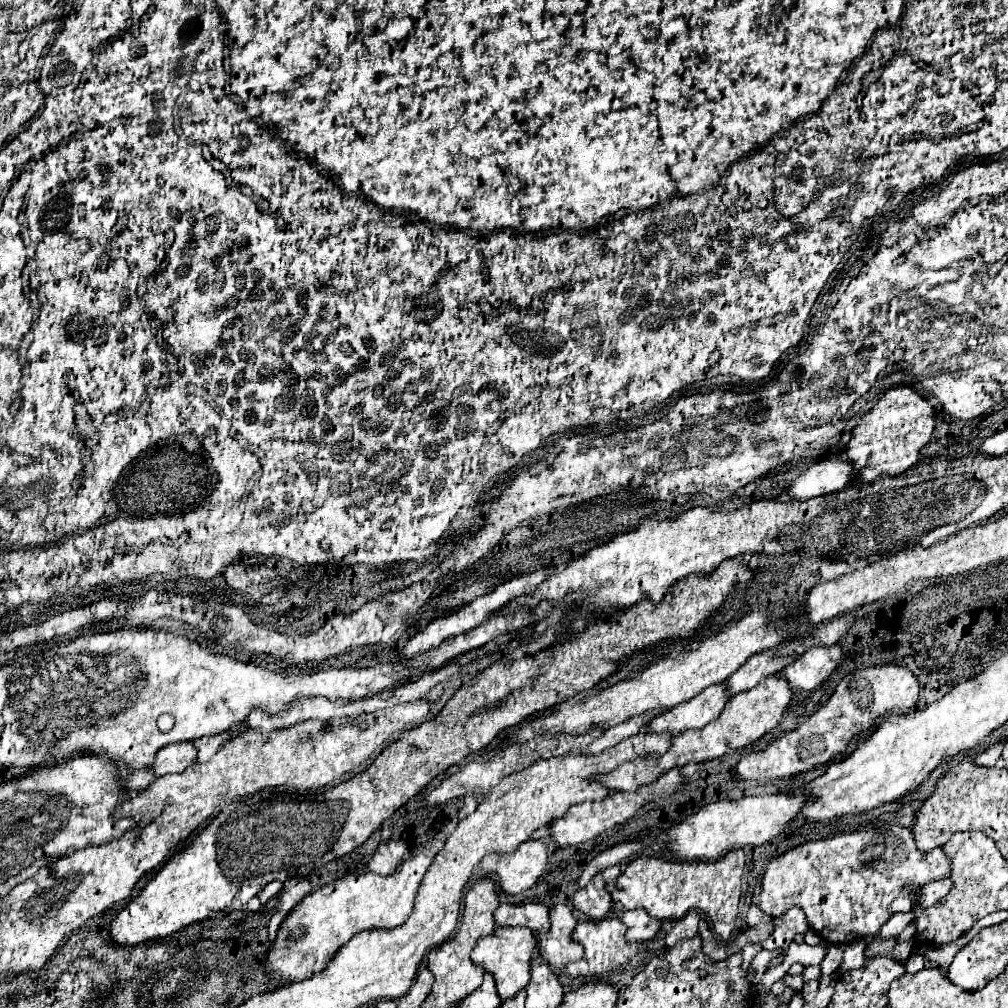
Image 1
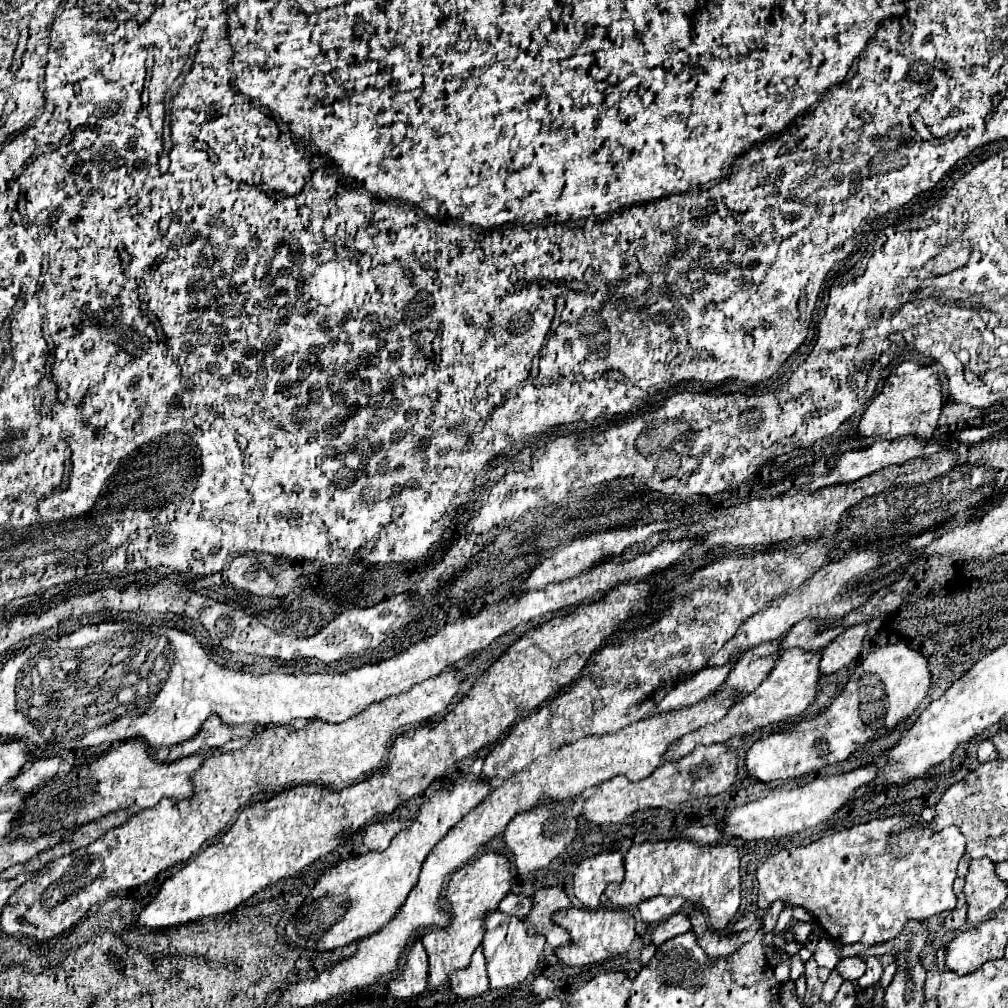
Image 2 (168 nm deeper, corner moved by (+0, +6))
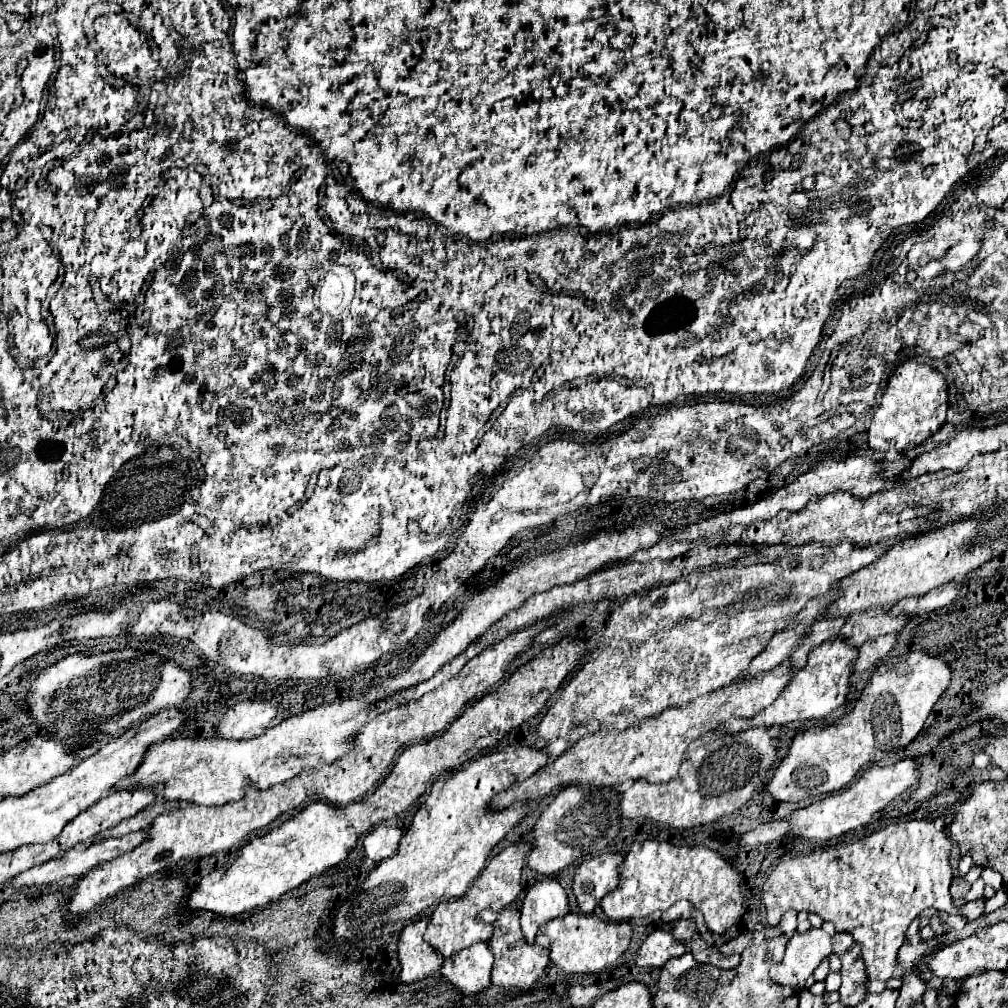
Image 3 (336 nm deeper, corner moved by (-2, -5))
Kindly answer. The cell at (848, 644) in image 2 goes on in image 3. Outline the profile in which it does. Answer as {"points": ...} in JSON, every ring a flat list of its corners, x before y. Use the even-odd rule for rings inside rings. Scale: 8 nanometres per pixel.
{"points":[[893,633,883,635,883,637,875,637,875,639,863,643,859,647,857,659,851,665,851,671,853,673,863,673,863,671,873,669,893,649,893,645,895,645,895,635]]}

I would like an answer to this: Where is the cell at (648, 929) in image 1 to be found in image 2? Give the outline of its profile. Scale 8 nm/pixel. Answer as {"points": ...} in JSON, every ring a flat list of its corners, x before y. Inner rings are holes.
{"points":[[657,896,657,898,651,898,647,902,641,902,639,904,639,914,641,914,641,920,647,922,647,924,657,924,669,916,673,916,675,912,679,912,683,908,685,900,683,898,665,898,665,896]]}

